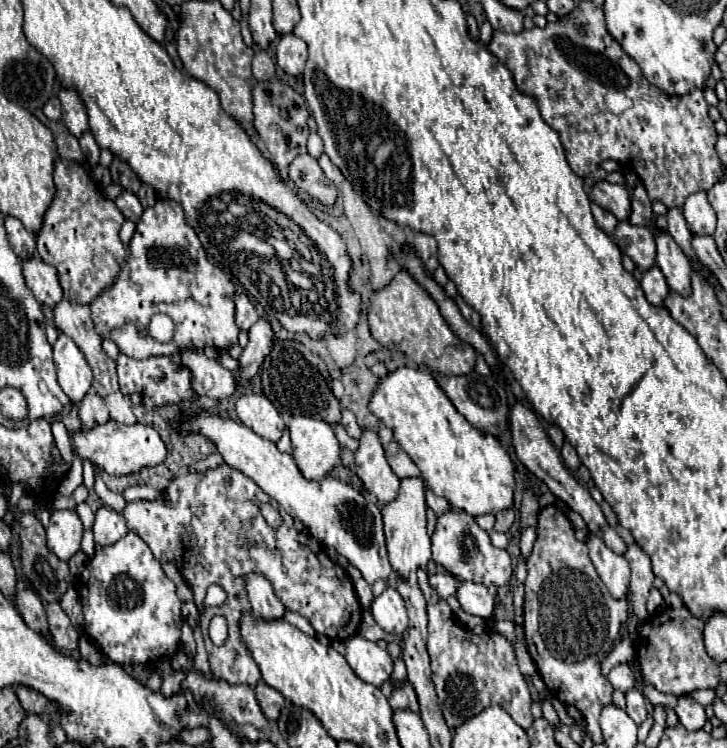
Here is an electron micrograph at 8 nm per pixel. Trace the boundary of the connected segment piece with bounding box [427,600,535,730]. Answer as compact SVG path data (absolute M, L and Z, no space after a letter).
M445 600L427 608L429 612L429 636L427 650L431 656L433 684L439 698L439 708L447 720L447 726L455 730L487 706L503 706L505 712L523 728L533 724L531 716L531 694L525 676L519 672L515 652L507 638L495 630L475 634L463 626L457 626L451 608Z

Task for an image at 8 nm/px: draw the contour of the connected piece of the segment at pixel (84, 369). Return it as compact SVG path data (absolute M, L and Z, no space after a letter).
M59 334L57 342L53 344L53 354L61 388L71 402L81 402L93 382L93 374L89 364L85 364L85 356L81 356L77 344L73 344L73 340L69 340L65 334Z

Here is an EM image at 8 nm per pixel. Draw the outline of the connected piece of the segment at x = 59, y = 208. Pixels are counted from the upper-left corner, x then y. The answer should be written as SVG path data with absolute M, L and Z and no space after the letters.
M57 162L55 186L57 196L37 234L37 252L47 264L57 268L65 298L69 302L89 304L113 284L127 256L127 248L119 240L119 230L125 218L117 212L115 202L101 194L91 174L79 164Z

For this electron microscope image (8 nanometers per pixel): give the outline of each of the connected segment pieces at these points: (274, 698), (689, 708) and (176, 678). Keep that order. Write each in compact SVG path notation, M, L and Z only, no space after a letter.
M259 682L259 684L255 686L255 696L257 696L259 704L261 704L263 714L265 714L269 720L277 720L281 708L283 708L283 702L285 702L285 698L281 696L281 692L277 692L275 688L267 686L265 682Z
M679 696L677 706L675 706L675 714L679 716L679 722L687 730L701 730L707 720L703 706L699 702L695 702L691 696Z
M171 672L171 674L163 680L163 684L161 684L161 694L163 694L165 698L173 696L173 694L179 690L179 684L183 682L183 678L185 678L185 672Z

